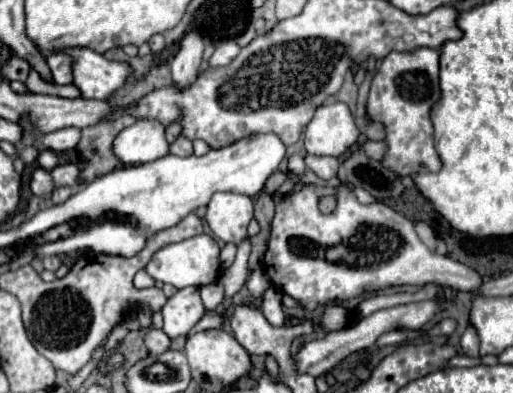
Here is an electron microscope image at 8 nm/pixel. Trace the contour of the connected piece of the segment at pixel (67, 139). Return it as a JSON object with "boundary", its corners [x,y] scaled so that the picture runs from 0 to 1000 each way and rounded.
{"boundary":[[[123,326],[123,331],[107,331],[107,336],[96,336],[96,341],[84,341],[80,351],[80,366],[88,382],[103,382],[103,387],[127,387],[127,382],[138,382],[150,372],[154,361],[154,341],[158,331],[154,326]]]}

